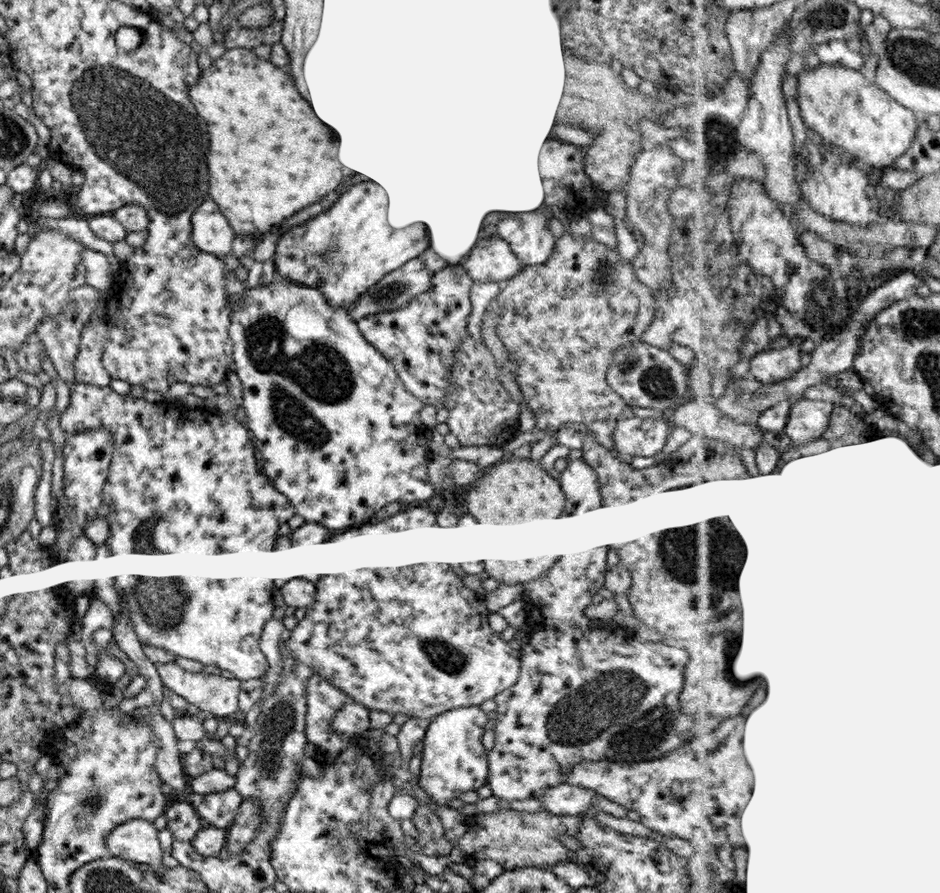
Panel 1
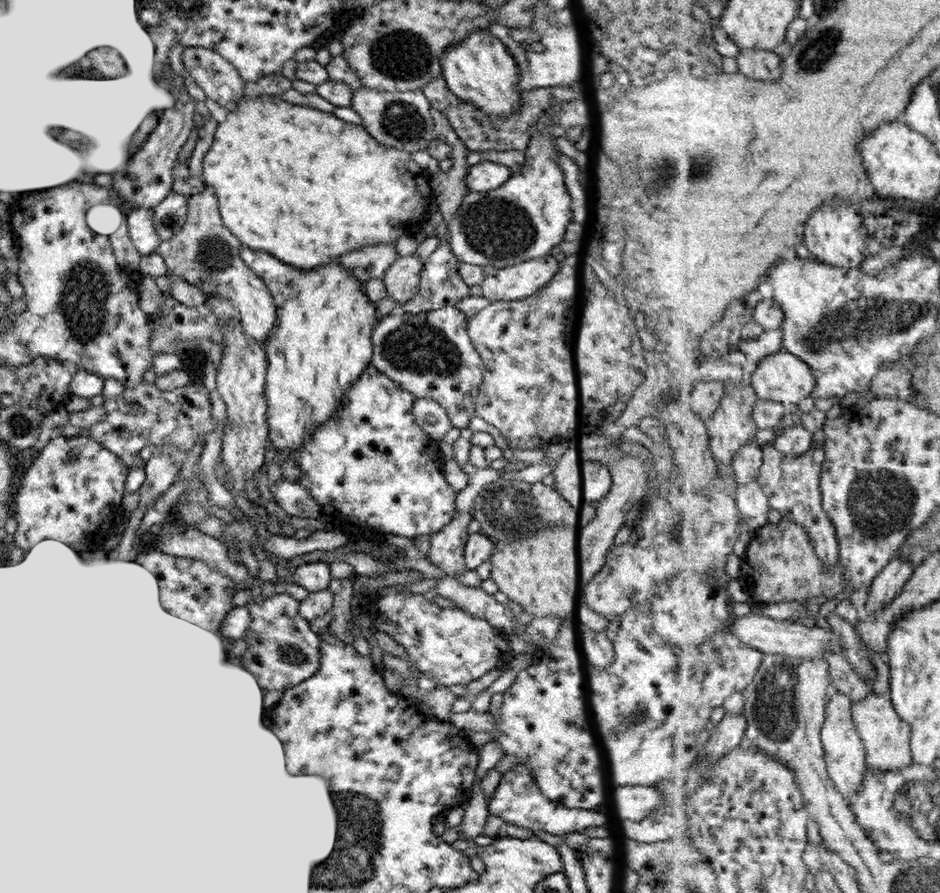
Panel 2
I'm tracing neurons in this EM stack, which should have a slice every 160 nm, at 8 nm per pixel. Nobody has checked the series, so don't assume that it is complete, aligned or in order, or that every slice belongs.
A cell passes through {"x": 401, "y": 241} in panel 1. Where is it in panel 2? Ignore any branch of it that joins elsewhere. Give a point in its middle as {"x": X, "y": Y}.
{"x": 322, "y": 341}

